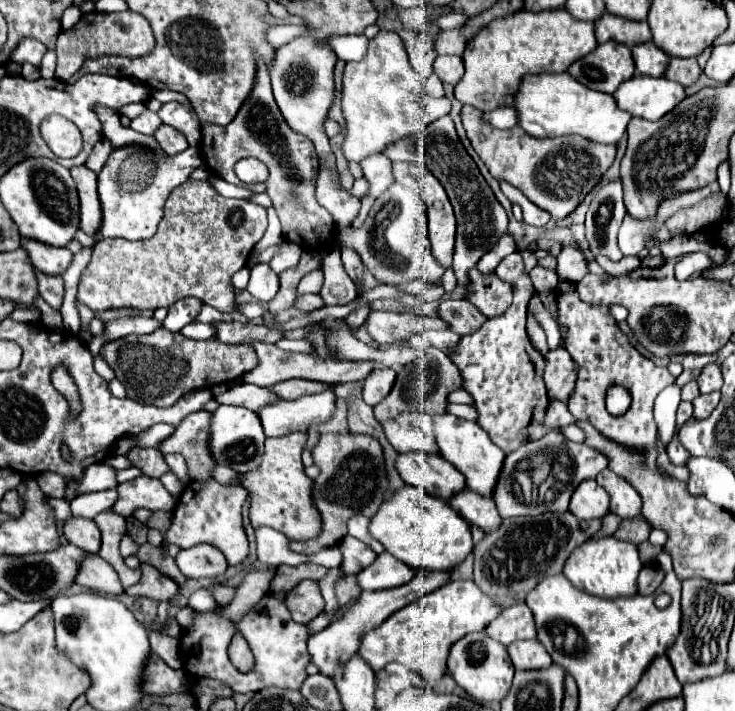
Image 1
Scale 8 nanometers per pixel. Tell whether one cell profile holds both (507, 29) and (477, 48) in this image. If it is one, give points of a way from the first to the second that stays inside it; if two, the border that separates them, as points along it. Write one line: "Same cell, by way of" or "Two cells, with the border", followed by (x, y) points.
Same cell, by way of (490, 38)

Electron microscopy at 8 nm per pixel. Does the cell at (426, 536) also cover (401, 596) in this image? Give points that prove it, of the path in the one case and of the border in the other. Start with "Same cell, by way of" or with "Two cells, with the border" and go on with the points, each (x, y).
Two cells, with the border (417, 570), (427, 570), (429, 572), (449, 572)

